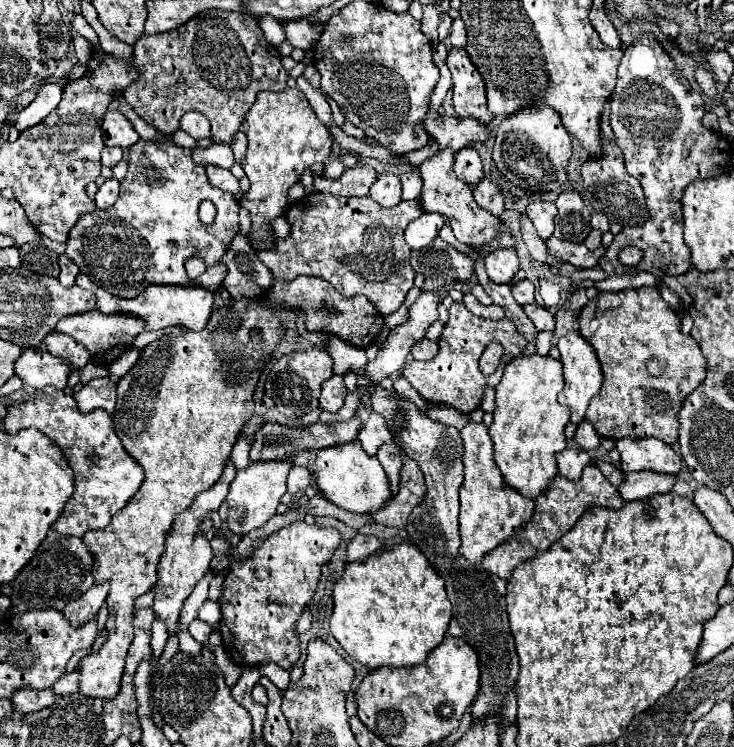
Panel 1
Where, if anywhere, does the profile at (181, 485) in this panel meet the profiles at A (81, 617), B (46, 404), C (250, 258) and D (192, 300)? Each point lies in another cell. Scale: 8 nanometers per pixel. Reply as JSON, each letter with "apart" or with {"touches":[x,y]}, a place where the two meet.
{"A":{"touches":[109,588]},"B":{"touches":[137,488]},"C":{"touches":[255,296]},"D":{"touches":[198,329]}}

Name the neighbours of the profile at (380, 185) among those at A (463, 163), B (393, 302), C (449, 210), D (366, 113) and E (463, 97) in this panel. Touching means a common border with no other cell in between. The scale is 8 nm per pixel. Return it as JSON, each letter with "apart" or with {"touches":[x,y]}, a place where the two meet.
{"A":"apart","B":{"touches":[382,205]},"C":"apart","D":"apart","E":"apart"}

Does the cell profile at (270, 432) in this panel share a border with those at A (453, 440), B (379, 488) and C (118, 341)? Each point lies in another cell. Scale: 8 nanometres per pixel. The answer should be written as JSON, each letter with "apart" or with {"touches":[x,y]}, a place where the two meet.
{"A":{"touches":[336,422]},"B":{"touches":[337,444]},"C":"apart"}

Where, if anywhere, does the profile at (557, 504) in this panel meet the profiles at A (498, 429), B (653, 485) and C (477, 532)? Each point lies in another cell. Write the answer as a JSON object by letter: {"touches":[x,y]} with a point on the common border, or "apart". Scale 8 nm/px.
{"A":{"touches":[546,489]},"B":{"touches":[620,495]},"C":{"touches":[512,535]}}

